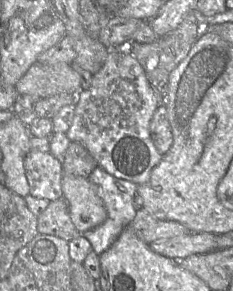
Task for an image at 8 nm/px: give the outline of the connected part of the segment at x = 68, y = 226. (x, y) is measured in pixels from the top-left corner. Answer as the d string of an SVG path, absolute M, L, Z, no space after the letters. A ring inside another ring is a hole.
M64 198L51 201L44 212L37 216L37 220L40 234L53 235L67 242L82 235L70 218L69 205Z

